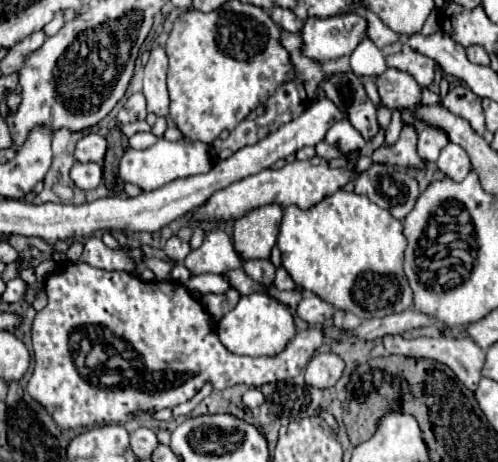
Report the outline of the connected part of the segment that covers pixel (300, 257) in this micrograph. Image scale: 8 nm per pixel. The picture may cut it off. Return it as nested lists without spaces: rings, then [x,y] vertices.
[[[336,191],[308,211],[300,211],[294,205],[286,207],[278,235],[278,249],[282,251],[282,267],[294,279],[294,283],[306,291],[316,293],[336,309],[350,311],[360,319],[368,319],[400,313],[412,307],[412,289],[402,271],[406,249],[402,223],[394,219],[386,209],[380,209],[376,203],[368,201],[364,195]]]

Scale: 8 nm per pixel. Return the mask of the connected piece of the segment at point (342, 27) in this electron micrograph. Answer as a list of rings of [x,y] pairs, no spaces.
[[[344,13],[334,17],[312,17],[300,29],[302,53],[318,63],[350,55],[364,39],[366,21],[360,15]]]

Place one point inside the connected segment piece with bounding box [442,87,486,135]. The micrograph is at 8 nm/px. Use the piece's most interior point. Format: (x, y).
(461, 101)

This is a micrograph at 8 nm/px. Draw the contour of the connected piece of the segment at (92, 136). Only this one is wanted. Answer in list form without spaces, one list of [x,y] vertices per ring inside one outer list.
[[[88,133],[78,141],[74,157],[78,161],[82,161],[82,163],[94,161],[94,163],[102,165],[104,153],[106,153],[106,139],[102,135],[98,135],[98,133]]]

